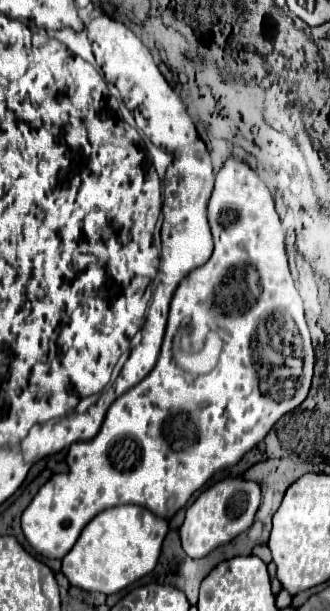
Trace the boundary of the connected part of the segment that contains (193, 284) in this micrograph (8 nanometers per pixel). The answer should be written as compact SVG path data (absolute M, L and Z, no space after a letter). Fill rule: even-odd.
M236 158L224 160L216 174L214 192L208 204L208 222L214 236L214 252L204 266L192 270L176 288L170 302L170 318L166 326L168 334L154 370L108 408L104 424L92 440L70 446L66 456L70 472L54 474L22 512L22 532L28 544L44 558L62 560L78 540L82 528L106 508L136 504L164 520L170 520L180 508L184 508L190 496L214 476L214 472L238 464L246 452L268 436L272 426L284 414L296 410L308 396L312 382L312 370L308 368L304 368L300 386L294 388L294 394L288 400L276 402L270 396L264 396L258 386L250 342L260 320L266 320L274 312L288 312L294 318L298 332L308 332L308 326L304 322L300 294L288 270L284 230L278 212L274 210L272 194L246 162ZM178 324L208 324L208 328L214 328L222 338L224 348L218 366L210 374L186 374L172 360L170 328L178 328Z

